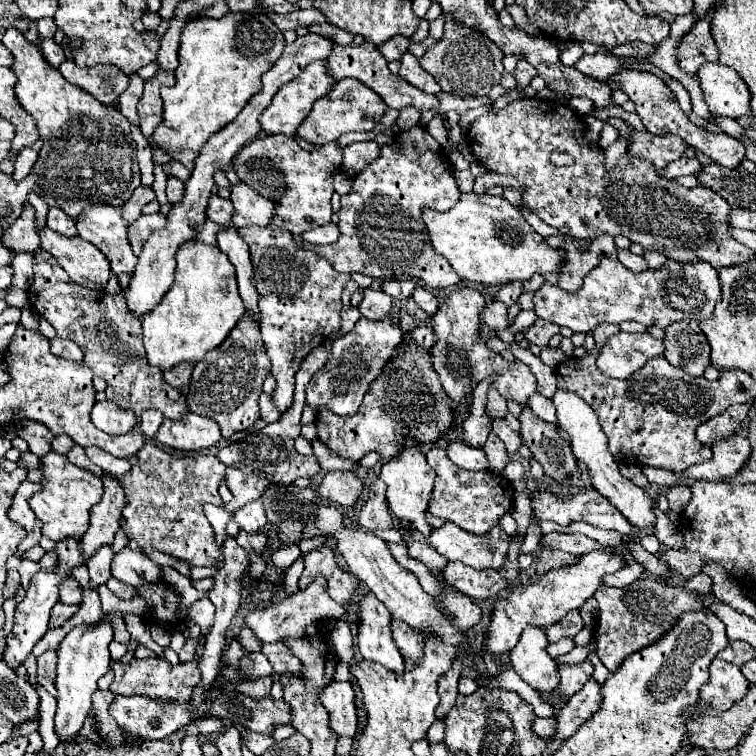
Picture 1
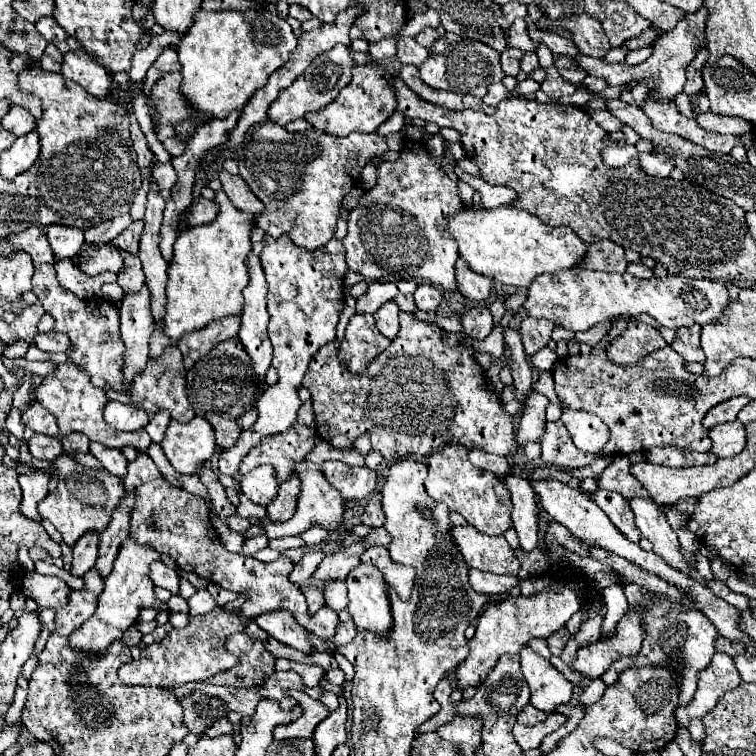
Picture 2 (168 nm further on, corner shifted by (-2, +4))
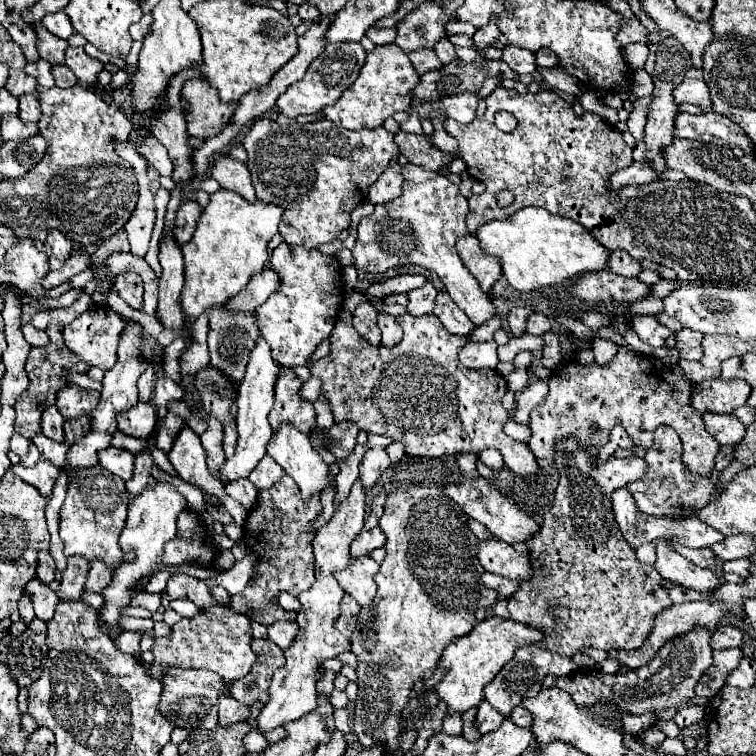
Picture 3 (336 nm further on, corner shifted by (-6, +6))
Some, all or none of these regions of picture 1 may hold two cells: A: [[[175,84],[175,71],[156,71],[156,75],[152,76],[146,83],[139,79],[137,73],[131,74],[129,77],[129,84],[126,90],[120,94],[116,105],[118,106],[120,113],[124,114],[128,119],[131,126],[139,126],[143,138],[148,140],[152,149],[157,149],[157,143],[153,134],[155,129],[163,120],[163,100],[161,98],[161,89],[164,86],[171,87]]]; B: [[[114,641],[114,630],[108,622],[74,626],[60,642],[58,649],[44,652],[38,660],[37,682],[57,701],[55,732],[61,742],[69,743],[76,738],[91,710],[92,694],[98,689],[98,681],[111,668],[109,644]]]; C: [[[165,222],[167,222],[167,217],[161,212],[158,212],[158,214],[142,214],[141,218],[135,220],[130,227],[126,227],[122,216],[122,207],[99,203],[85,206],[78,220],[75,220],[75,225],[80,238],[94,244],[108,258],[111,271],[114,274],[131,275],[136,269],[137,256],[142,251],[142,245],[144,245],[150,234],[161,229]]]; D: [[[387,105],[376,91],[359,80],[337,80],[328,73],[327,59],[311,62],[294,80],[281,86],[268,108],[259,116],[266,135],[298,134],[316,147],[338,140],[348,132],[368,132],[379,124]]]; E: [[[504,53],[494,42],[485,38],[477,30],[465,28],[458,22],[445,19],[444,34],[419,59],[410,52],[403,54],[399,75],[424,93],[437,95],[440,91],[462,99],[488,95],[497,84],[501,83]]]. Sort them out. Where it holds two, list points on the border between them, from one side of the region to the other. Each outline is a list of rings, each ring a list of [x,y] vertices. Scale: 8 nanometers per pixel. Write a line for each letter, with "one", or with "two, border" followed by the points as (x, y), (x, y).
A: two, border (145, 83), (136, 105), (139, 125)
B: two, border (57, 650), (56, 675), (54, 679), (57, 698)
C: two, border (128, 227), (126, 233), (127, 242), (136, 257)
D: two, border (337, 81), (330, 91), (311, 107), (297, 127), (297, 133)
E: two, border (419, 59), (417, 61), (419, 65), (433, 78), (441, 90)

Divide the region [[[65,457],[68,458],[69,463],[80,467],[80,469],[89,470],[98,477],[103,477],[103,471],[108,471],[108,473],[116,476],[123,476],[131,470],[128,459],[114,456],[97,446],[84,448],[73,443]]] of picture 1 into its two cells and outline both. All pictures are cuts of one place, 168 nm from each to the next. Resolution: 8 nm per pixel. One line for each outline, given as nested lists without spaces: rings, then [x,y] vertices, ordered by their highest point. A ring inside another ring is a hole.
[[[73,443],[73,446],[70,447],[69,452],[65,455],[68,458],[69,463],[80,467],[83,470],[89,470],[89,472],[94,473],[98,477],[103,477],[102,468],[98,465],[93,464],[93,462],[88,458],[83,446]]]
[[[97,446],[86,447],[85,452],[93,464],[98,465],[103,471],[108,471],[110,474],[123,476],[131,470],[131,464],[128,459],[114,456],[112,453],[105,452]]]

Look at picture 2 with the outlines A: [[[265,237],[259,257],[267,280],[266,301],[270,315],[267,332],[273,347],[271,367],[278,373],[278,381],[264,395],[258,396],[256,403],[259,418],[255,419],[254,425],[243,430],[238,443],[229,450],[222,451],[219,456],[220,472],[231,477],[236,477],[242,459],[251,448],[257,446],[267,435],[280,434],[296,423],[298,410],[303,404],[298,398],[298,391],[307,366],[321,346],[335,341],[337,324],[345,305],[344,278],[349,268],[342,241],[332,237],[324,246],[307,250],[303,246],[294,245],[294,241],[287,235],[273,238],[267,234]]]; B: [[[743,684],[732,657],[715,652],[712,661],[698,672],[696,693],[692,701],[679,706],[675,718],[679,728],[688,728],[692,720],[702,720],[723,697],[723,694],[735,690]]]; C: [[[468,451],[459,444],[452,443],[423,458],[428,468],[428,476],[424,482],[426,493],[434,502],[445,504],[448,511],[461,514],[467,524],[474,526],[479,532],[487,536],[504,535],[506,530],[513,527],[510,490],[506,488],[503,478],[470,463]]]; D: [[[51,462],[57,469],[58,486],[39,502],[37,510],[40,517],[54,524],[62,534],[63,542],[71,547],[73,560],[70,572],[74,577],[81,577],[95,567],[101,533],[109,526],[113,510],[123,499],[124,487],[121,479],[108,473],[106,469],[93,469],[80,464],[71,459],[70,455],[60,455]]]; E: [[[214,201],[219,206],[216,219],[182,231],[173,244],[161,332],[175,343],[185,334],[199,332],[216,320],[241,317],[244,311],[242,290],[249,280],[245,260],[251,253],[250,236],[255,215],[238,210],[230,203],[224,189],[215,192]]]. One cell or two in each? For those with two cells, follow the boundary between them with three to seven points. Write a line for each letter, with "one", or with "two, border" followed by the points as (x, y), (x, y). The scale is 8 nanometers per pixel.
A: one
B: one
C: one
D: two, border (100, 533), (90, 529), (73, 544), (73, 547)
E: one

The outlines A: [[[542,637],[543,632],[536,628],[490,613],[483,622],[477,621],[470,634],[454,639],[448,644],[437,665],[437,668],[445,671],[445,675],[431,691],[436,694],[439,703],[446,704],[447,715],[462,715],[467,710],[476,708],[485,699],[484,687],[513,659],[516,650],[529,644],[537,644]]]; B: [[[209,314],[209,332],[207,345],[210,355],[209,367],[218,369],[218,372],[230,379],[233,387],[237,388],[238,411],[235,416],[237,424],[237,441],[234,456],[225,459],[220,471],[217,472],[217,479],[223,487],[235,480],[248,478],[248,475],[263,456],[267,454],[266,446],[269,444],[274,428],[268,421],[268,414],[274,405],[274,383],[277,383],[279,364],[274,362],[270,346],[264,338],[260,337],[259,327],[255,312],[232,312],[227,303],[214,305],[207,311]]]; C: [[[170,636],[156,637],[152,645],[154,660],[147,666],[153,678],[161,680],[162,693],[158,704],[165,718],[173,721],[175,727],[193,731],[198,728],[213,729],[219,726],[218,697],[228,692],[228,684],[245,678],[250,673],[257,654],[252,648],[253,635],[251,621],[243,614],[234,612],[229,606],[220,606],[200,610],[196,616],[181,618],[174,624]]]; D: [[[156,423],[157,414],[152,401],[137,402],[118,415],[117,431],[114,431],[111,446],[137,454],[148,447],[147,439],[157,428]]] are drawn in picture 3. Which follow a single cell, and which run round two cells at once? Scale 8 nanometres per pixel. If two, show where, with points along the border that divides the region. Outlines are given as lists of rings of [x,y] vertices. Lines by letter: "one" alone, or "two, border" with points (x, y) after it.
A: one
B: two, border (259, 336), (249, 353), (245, 373), (237, 388)
C: two, border (161, 681), (161, 675), (170, 666), (180, 666), (184, 668), (209, 669), (227, 684)
D: two, border (117, 431), (122, 431), (134, 438), (146, 439)

